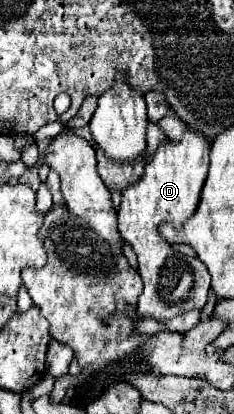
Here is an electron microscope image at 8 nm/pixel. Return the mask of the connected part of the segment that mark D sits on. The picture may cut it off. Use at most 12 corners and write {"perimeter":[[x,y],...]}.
{"perimeter":[[165,142],[121,194],[137,314],[201,310],[209,272],[159,234],[197,210],[209,142]]}

